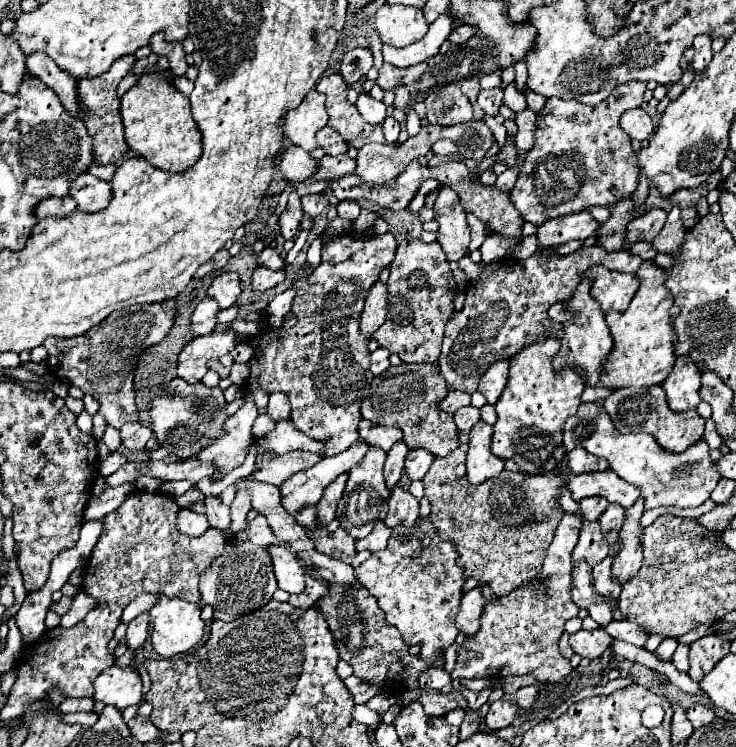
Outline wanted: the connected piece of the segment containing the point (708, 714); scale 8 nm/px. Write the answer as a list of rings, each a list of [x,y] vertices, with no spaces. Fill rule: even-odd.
[[[694,704],[694,706],[688,710],[688,720],[692,722],[692,726],[694,726],[694,728],[708,726],[714,718],[716,718],[714,710],[712,710],[712,708],[708,708],[708,706],[702,706],[702,704]]]

